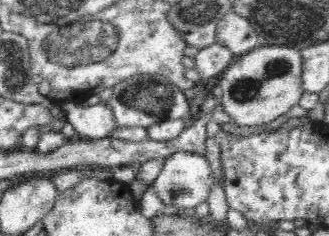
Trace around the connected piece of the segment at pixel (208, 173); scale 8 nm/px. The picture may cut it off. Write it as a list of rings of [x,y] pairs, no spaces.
[[[177,151],[165,159],[164,166],[152,183],[156,195],[165,205],[174,205],[178,209],[197,207],[209,197],[213,185],[213,170],[208,158],[197,153]]]

